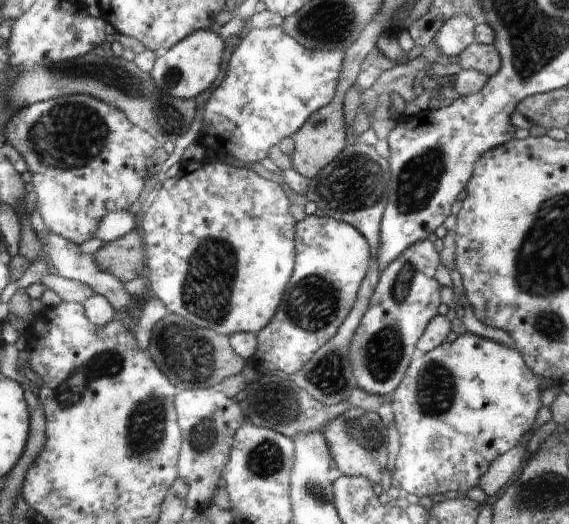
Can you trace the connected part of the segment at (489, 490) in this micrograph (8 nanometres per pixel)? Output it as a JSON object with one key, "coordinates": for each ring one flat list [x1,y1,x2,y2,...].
{"coordinates":[[526,447,510,448,499,459,496,459,487,473,484,473,478,485,479,488,486,493,487,497,496,495,506,483,515,477,527,456]]}

